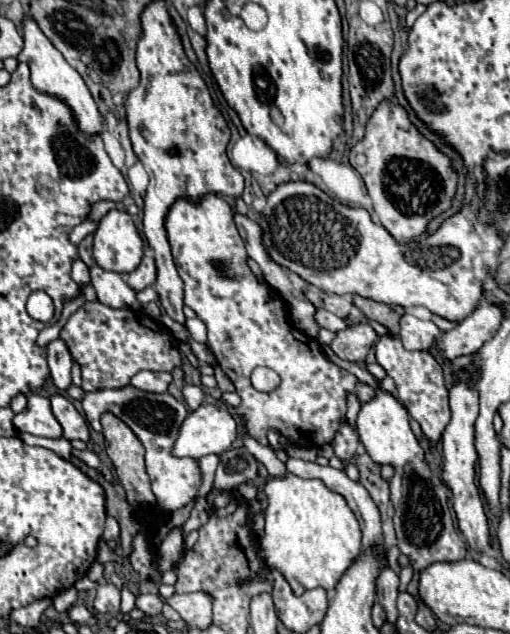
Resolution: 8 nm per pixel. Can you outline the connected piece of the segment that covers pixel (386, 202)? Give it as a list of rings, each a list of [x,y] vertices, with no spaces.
[[[383,100],[379,108],[373,112],[373,116],[367,122],[365,136],[359,140],[351,152],[349,152],[349,164],[361,174],[367,194],[373,200],[373,210],[379,216],[379,222],[387,228],[387,232],[397,240],[409,240],[425,234],[429,222],[437,218],[439,214],[447,212],[453,204],[453,198],[457,194],[457,180],[459,172],[453,168],[451,156],[443,154],[431,140],[427,140],[409,120],[409,114],[403,106],[393,104],[389,100]]]

